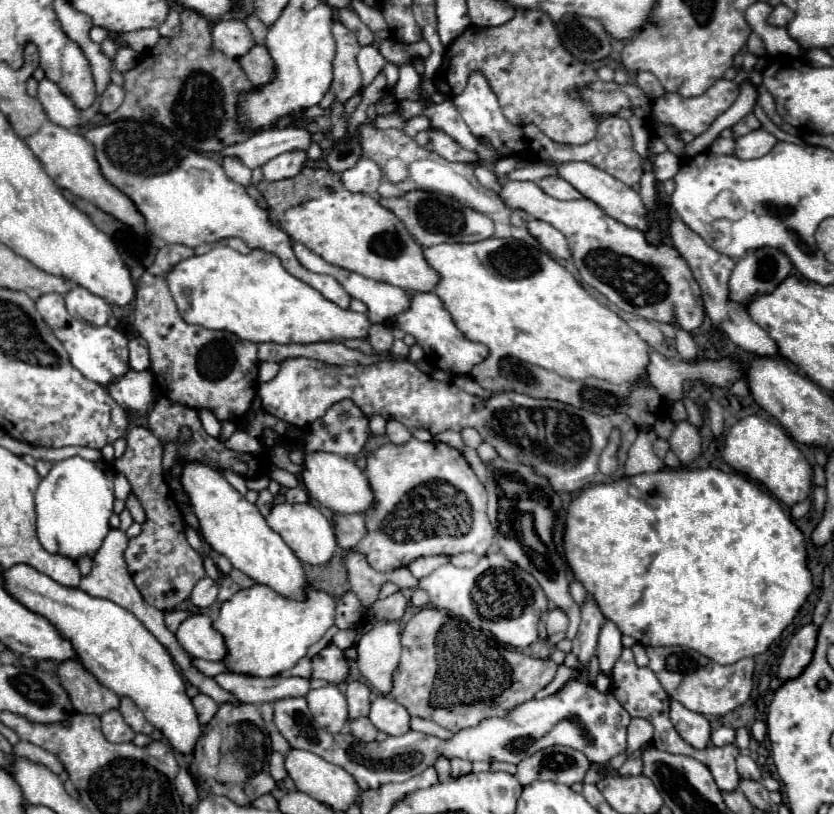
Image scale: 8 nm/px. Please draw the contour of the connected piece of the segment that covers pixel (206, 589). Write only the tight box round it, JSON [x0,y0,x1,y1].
[190,576,218,608]

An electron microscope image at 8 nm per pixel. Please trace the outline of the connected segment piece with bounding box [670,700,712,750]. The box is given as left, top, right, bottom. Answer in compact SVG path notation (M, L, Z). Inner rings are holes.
M672 700L670 702L670 718L672 718L672 724L678 730L678 734L682 734L682 738L690 746L694 746L698 750L704 750L708 746L712 728L702 714L696 714L696 712L684 708L682 704L678 704L676 700Z

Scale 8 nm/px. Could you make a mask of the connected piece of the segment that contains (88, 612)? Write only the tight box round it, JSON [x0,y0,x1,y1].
[2,564,202,754]

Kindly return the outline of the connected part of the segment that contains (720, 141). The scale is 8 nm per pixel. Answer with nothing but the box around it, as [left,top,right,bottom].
[710,138,734,154]

